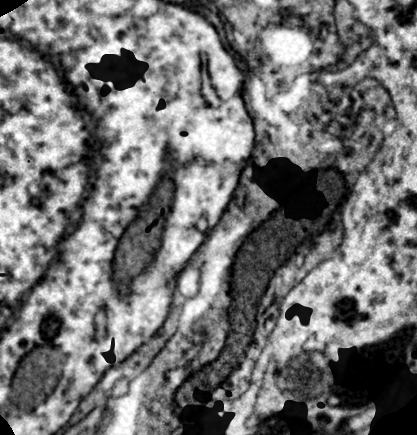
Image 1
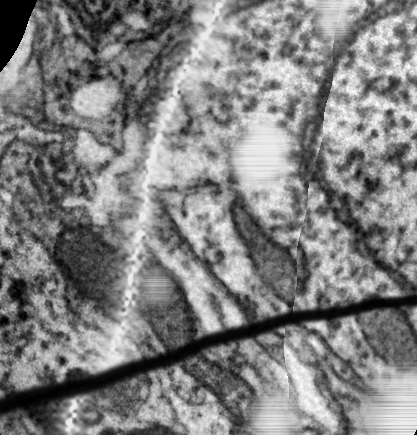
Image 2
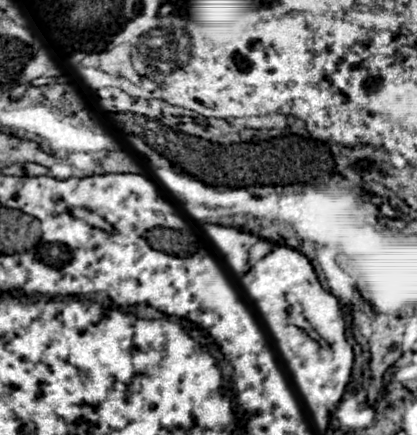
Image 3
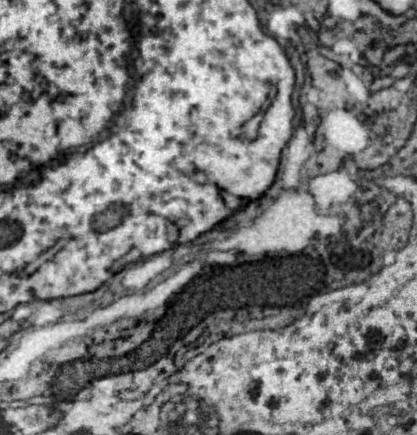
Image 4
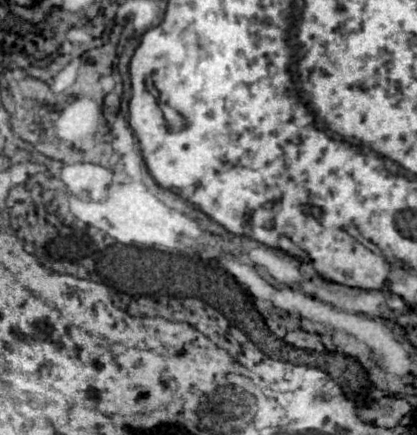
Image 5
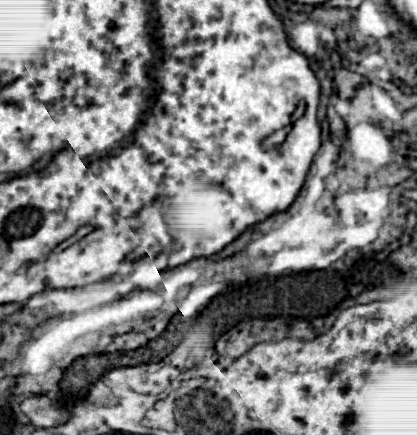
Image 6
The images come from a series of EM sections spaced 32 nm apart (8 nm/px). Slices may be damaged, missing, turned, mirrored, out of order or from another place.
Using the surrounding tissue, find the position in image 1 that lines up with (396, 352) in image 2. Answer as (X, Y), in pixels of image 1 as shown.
(32, 393)

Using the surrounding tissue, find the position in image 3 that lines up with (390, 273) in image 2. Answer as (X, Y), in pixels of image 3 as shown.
(64, 293)

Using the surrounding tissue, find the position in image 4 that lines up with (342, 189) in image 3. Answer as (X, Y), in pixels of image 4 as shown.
(328, 241)

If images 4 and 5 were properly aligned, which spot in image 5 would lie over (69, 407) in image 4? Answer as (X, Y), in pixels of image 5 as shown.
(347, 399)

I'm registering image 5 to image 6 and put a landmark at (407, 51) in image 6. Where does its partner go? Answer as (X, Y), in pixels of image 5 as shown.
(44, 25)

